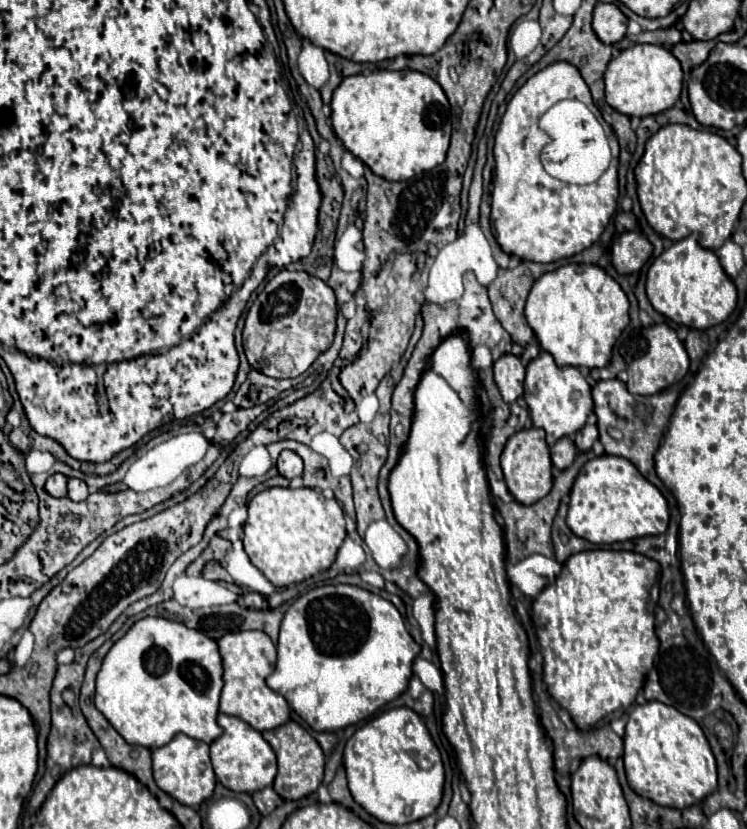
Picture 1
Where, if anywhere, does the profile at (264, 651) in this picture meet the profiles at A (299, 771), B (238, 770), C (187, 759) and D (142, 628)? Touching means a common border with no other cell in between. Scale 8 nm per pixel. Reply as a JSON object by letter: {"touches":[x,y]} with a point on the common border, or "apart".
{"A":{"touches":[276,727]},"B":{"touches":[242,720]},"C":"apart","D":{"touches":[222,676]}}

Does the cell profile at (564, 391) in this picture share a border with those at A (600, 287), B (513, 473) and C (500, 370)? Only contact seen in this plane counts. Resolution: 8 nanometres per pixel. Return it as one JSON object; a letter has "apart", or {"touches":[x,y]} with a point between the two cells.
{"A":{"touches":[556,363]},"B":{"touches":[544,432]},"C":{"touches":[523,382]}}

